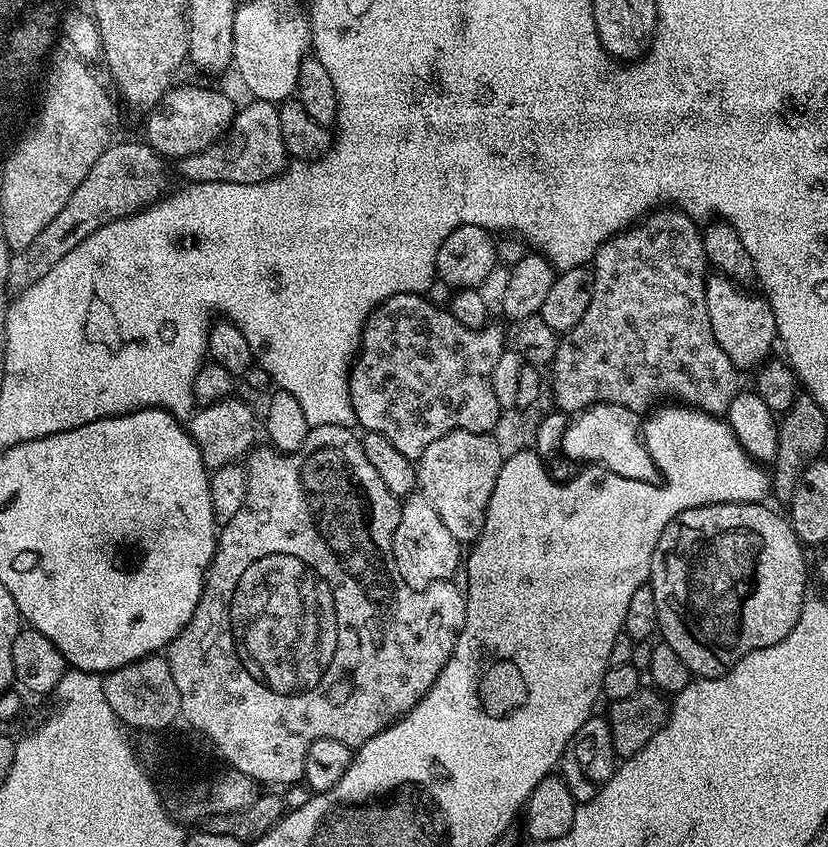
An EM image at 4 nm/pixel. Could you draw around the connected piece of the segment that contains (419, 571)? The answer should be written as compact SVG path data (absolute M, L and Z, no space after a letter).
M419 490L403 497L398 526L392 539L392 557L398 574L402 582L406 582L406 586L423 590L429 588L431 584L452 580L462 564L460 548L462 548L461 541L456 540L454 534L450 534L450 530L446 530L442 518L438 518L438 510L430 506L428 499Z

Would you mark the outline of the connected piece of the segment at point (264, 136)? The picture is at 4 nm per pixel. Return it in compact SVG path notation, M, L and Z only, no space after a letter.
M253 99L250 103L241 107L233 118L232 124L223 137L211 144L206 150L202 150L193 156L185 156L179 161L180 172L185 176L185 181L193 184L205 184L206 182L234 182L235 184L257 184L266 182L284 171L290 163L290 157L284 139L282 138L282 122L280 121L280 109L275 103Z

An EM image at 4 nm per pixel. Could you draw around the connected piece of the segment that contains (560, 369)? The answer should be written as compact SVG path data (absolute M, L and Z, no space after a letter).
M664 206L659 210L653 210L632 227L627 228L625 232L619 232L618 235L610 237L596 251L594 271L596 281L594 295L590 298L590 307L586 309L586 314L582 314L582 322L578 322L574 330L563 333L559 337L556 357L550 365L550 371L552 371L550 392L552 388L552 396L556 399L555 407L565 414L579 414L592 404L617 404L626 406L631 412L644 414L657 403L655 400L659 396L672 396L668 398L685 406L698 408L702 412L708 412L711 416L723 417L727 413L730 402L734 402L736 393L741 391L742 384L736 377L739 376L738 370L732 365L722 346L718 346L714 338L714 330L710 330L710 314L706 314L706 280L710 275L710 265L708 256L704 253L704 238L697 221L675 206Z

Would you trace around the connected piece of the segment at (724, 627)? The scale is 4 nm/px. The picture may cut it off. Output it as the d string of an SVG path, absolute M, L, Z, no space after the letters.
M757 502L754 504L711 504L710 506L698 506L686 510L682 514L678 514L670 522L670 526L666 526L666 530L662 530L662 538L658 538L658 546L654 550L654 558L652 559L652 575L650 583L652 585L652 593L654 594L654 603L658 606L658 622L660 623L658 632L662 637L663 643L670 646L670 650L674 650L674 654L678 654L678 658L682 658L682 662L686 662L686 666L691 670L693 677L712 680L715 676L724 676L730 669L742 658L746 658L746 654L750 654L754 650L762 650L766 646L774 646L774 642L782 642L782 638L786 638L786 634L790 634L790 630L794 630L794 622L798 622L798 614L802 610L802 606L806 603L804 591L808 588L808 572L810 576L810 564L804 561L805 545L801 544L800 539L794 534L791 524L783 515L780 516L772 508L767 508L767 503Z

